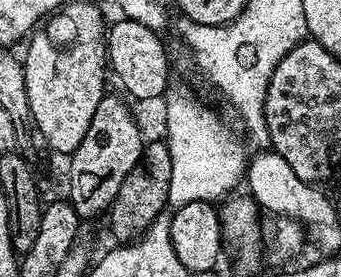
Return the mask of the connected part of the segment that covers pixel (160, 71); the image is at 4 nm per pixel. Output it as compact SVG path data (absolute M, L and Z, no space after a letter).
M120 17L120 22L112 21L107 32L107 60L112 75L119 77L119 82L128 90L136 103L151 102L154 98L162 99L168 93L167 81L171 78L171 62L167 59L167 50L156 31L133 19Z

